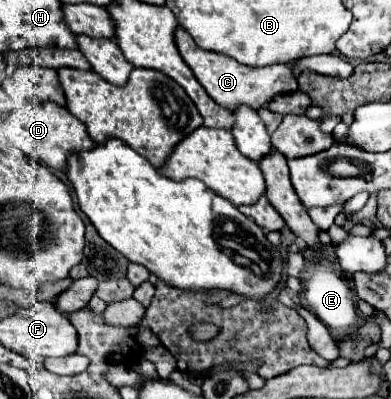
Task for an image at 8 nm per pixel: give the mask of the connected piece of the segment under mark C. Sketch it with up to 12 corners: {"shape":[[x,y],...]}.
{"shape":[[177,28],[183,60],[219,106],[267,108],[299,90],[293,68],[249,68],[199,50]]}

